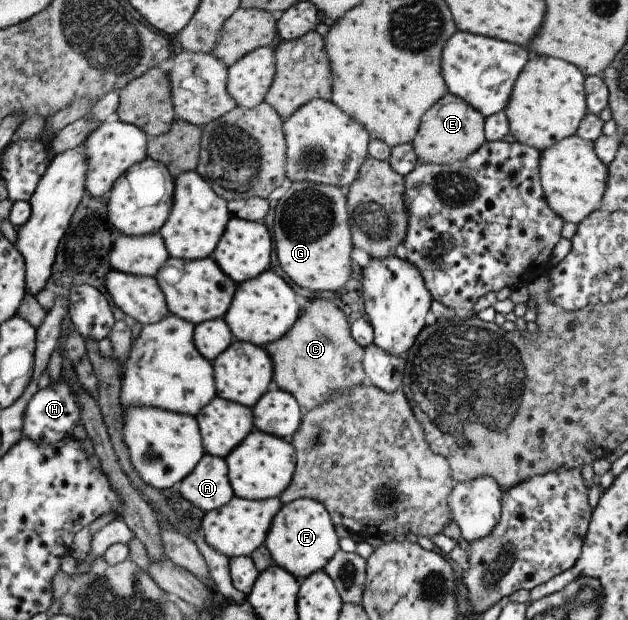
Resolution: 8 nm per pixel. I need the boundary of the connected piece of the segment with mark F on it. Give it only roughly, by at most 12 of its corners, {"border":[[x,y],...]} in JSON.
{"border":[[321,503],[282,504],[263,545],[296,581],[339,550]]}

